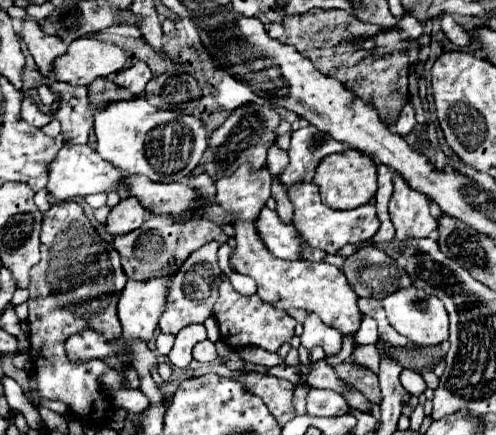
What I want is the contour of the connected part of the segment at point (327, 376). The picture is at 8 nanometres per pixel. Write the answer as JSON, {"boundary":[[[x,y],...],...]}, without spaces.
{"boundary":[[[326,357],[320,359],[320,361],[314,361],[308,375],[306,375],[306,383],[310,387],[324,387],[324,389],[334,389],[334,391],[342,391],[346,385],[340,383],[340,379],[336,377],[334,369],[326,363]]]}

